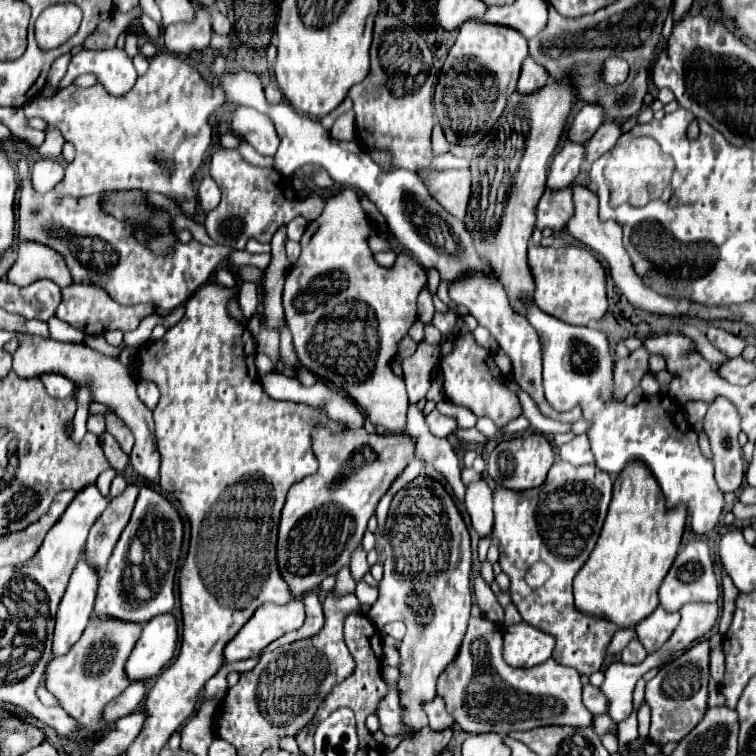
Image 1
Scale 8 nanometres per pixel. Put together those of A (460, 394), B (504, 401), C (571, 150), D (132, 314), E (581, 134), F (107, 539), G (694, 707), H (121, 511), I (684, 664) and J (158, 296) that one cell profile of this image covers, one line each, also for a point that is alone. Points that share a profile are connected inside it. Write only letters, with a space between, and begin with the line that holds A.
A B
C
D
E
F H
G I
J

